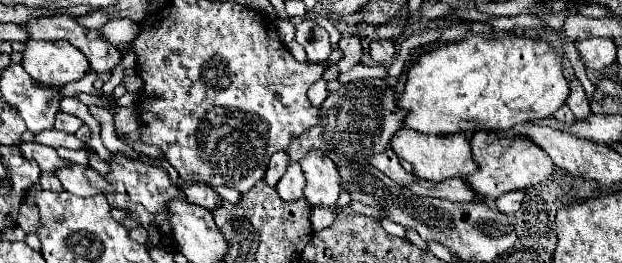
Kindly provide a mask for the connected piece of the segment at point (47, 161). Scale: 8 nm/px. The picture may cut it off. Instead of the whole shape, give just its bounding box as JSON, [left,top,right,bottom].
[19,142,71,174]

